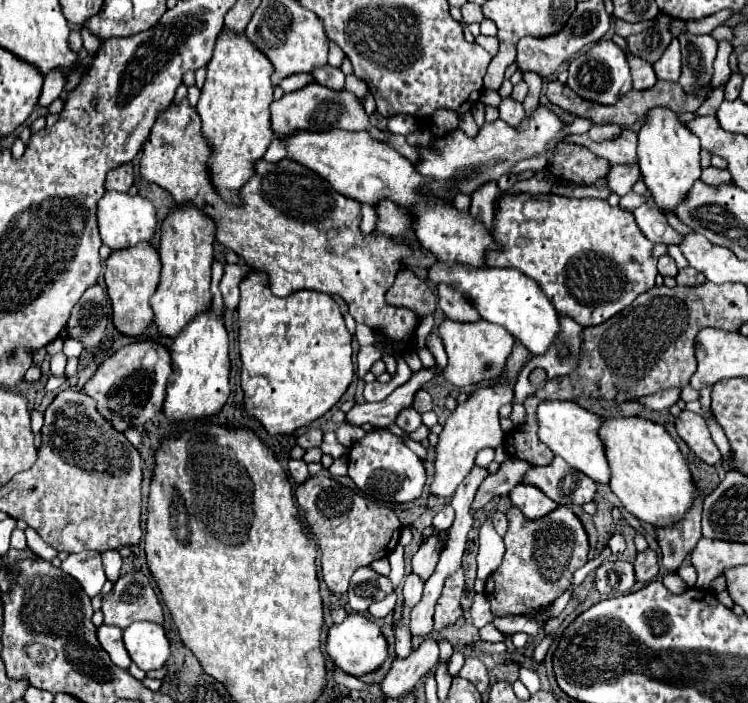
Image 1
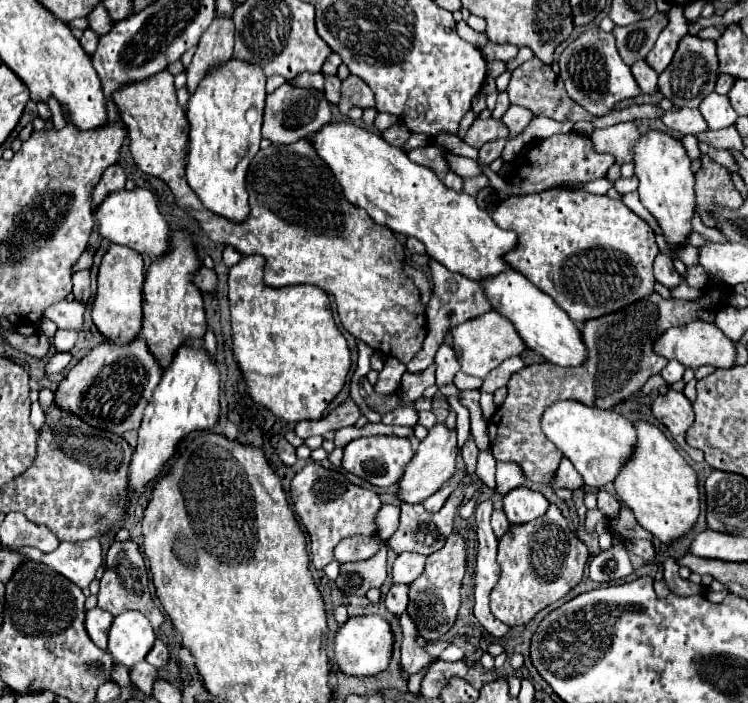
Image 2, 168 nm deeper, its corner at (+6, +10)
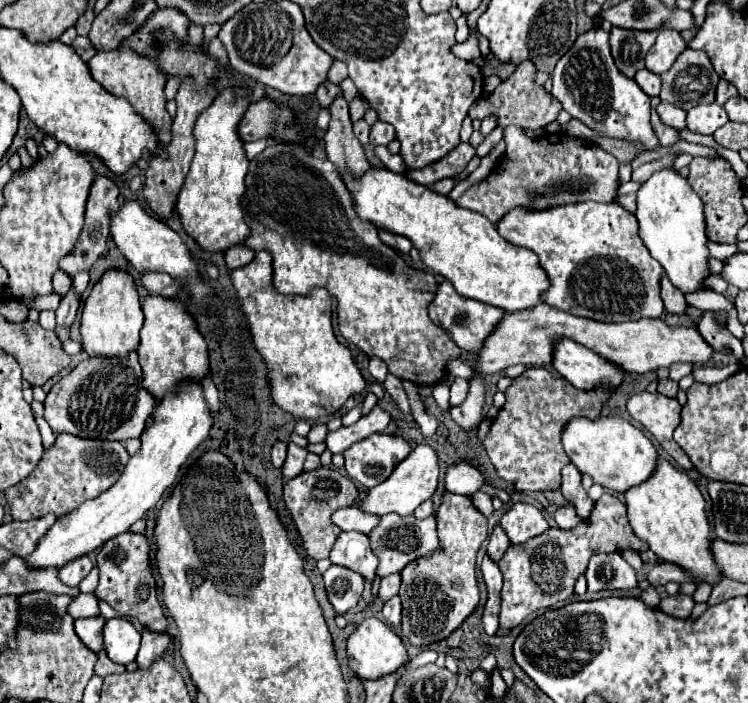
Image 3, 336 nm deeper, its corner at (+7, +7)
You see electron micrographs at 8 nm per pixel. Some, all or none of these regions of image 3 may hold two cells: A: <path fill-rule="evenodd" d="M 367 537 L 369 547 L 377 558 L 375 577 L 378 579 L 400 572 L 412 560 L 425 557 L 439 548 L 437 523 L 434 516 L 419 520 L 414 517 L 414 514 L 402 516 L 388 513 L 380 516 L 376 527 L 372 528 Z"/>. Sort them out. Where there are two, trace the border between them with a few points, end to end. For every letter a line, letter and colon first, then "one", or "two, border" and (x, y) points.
A: one

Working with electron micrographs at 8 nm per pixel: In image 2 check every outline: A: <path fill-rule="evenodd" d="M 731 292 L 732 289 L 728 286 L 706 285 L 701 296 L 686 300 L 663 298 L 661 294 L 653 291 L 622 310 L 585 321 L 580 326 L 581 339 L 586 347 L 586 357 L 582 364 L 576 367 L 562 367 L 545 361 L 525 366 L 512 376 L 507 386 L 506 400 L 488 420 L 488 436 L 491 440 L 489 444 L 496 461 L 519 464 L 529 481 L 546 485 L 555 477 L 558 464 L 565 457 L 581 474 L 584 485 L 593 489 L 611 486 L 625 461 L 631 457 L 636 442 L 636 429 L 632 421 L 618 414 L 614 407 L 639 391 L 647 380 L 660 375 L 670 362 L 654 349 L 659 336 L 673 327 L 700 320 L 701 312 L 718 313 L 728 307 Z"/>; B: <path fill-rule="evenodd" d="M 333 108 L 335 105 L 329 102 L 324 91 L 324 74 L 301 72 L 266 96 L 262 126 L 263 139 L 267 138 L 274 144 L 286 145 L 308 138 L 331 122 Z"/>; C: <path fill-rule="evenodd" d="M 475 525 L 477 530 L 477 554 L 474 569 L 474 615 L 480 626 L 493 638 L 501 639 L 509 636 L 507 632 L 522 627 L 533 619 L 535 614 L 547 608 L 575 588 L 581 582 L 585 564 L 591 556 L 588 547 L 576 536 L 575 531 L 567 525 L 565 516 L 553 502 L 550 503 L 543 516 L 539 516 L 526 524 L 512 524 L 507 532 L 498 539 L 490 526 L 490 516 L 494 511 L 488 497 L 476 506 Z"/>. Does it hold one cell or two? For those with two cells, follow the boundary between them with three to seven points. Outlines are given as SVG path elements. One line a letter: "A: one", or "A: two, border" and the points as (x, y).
A: two, border (613, 409), (595, 407), (568, 398), (547, 405), (539, 420), (541, 431), (563, 456)
B: two, border (287, 83), (301, 87), (323, 89)
C: two, border (498, 539), (495, 561), (499, 573), (487, 598), (490, 611), (513, 629)

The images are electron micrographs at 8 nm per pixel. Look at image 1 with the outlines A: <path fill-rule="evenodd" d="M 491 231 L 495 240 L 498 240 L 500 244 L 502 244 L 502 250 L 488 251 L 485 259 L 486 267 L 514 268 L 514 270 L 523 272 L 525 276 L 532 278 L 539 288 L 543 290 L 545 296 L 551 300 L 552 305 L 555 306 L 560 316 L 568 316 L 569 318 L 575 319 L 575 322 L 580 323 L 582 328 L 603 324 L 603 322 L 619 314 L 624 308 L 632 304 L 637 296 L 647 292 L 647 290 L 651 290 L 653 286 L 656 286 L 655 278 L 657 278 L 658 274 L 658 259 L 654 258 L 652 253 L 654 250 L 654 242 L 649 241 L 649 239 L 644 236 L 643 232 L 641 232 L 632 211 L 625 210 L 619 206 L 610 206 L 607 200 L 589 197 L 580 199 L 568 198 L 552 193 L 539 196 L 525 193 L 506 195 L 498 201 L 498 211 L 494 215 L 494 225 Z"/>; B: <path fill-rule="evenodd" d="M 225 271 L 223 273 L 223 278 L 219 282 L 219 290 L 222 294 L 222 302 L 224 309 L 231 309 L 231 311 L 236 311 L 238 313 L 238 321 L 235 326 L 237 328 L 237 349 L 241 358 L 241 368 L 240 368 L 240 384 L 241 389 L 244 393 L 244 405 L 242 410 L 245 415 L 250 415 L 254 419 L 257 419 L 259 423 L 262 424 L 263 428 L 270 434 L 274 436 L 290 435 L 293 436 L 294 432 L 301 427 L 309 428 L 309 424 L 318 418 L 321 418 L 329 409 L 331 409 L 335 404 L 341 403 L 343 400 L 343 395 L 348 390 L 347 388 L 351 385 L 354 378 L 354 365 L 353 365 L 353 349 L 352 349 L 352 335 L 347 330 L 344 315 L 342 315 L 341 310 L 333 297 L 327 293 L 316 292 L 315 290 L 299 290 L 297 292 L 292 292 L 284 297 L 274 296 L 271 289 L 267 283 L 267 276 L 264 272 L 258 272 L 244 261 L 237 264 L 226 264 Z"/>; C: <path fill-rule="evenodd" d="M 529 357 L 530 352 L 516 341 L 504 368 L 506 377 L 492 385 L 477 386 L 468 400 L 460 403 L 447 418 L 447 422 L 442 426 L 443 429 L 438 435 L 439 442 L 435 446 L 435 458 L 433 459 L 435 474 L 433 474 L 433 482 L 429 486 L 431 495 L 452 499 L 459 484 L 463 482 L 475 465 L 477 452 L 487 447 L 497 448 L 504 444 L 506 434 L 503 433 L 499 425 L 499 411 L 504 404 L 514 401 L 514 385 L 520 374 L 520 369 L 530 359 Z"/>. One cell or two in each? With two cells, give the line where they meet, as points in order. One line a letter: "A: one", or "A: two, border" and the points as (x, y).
A: one
B: two, border (252, 270), (238, 284), (236, 310)
C: one

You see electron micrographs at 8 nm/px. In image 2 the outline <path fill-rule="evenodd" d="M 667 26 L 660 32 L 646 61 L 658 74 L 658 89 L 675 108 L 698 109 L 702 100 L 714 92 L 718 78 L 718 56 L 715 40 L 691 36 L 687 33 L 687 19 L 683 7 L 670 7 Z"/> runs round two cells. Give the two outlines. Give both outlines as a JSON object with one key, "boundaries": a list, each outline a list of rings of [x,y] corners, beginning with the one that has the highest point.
{"boundaries":[[[[676,5],[670,7],[667,26],[660,32],[655,45],[647,54],[646,61],[657,74],[667,69],[670,60],[677,50],[679,41],[687,33],[687,19],[683,13],[683,7]]],[[[685,34],[679,41],[675,55],[667,69],[658,75],[658,89],[675,108],[698,109],[702,100],[714,92],[718,78],[718,56],[715,40]]]]}

